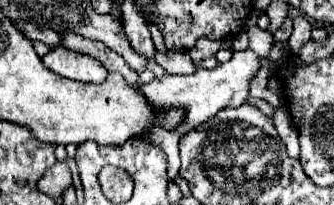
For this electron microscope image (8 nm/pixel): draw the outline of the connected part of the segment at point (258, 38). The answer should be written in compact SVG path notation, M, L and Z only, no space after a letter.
M258 27L248 29L248 39L250 39L250 49L254 49L260 57L266 57L268 49L274 45L274 35L270 31L262 31Z

